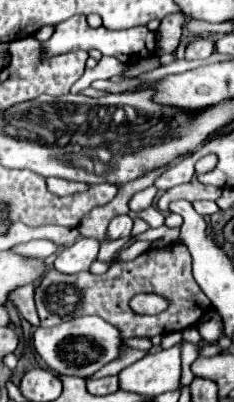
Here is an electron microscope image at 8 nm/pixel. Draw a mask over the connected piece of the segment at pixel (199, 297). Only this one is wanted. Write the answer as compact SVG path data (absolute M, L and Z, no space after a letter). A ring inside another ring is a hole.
M183 243L177 245L169 245L165 249L149 249L143 255L139 255L135 261L129 263L113 263L109 267L107 273L103 275L91 275L91 273L75 273L75 275L65 275L59 273L55 269L47 269L47 273L43 275L41 283L35 289L35 303L37 303L37 313L41 319L43 327L53 327L59 325L61 321L69 321L77 315L99 315L105 321L109 321L111 325L115 325L121 333L123 339L127 337L155 337L159 333L171 333L171 331L183 331L191 325L197 325L199 319L207 313L211 301L207 301L205 293L199 289L199 285L193 279L191 273L191 255L187 253L187 247ZM137 293L155 293L161 295L163 299L169 301L169 307L159 313L159 315L137 315L131 307L129 301L137 295Z

